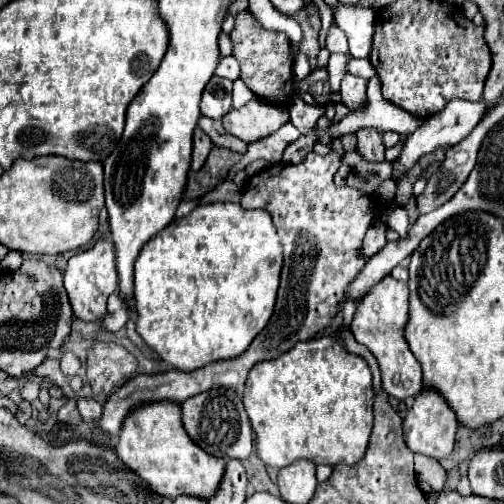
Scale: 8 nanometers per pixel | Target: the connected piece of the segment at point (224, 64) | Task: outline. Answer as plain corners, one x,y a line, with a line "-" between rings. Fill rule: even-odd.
232,55
230,57
222,57
220,65
216,69
216,75
218,77
226,77
230,81
236,81
240,77
240,65
238,65
238,61
234,61

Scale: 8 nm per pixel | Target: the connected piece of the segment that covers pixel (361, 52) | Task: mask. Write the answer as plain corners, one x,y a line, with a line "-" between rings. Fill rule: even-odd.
338,5
334,9
334,23
346,33
349,54
354,58
368,59
372,51
376,11
372,7
346,7

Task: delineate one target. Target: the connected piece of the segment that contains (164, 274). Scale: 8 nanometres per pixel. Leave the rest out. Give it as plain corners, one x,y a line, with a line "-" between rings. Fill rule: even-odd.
208,203
208,205
198,205
190,215
182,219
174,219
164,231
160,231
156,237
152,237
140,251
136,259
136,271
134,271
134,301
136,301
136,329
140,337
150,345
154,353
160,355
164,363
168,363
172,369
178,371
196,371
212,361
226,361
240,357
248,347
250,341
266,327
274,313
274,303
276,303
276,291
280,283
280,269
282,269
282,245
280,237
276,233
276,227
272,223
272,217
262,211
262,209
242,209
238,203

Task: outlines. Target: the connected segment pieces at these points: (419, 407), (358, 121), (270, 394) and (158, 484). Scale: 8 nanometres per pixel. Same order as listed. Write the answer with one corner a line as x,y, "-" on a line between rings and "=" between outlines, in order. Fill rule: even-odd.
422,391
420,395
416,395
416,401
408,409
408,415
404,419
404,441
410,447
410,451
440,461
452,453
456,429
458,421
454,417
454,411
450,411
450,407
446,405
446,401
442,401
442,397
438,397
438,393
434,391
=
372,77
368,81
366,109
358,109
358,113
348,113
340,123
332,123
330,133
332,139
336,139
346,133
354,133
362,127
374,127
380,133
396,131
402,137
408,137
420,123
422,121
418,121
418,117
410,117
410,113
398,109
396,105
390,105
390,101
386,101
380,93
378,77
=
332,337
298,343
282,357
256,365
246,381
244,407
256,433
258,457
274,469
286,467
296,459
328,465
360,463
374,425
372,395
368,363
348,353
=
152,403
134,409
118,435
116,455
148,483
154,493
176,499
178,495
190,495
208,501
216,495
226,471
226,461
202,451
180,423
180,407
176,403

